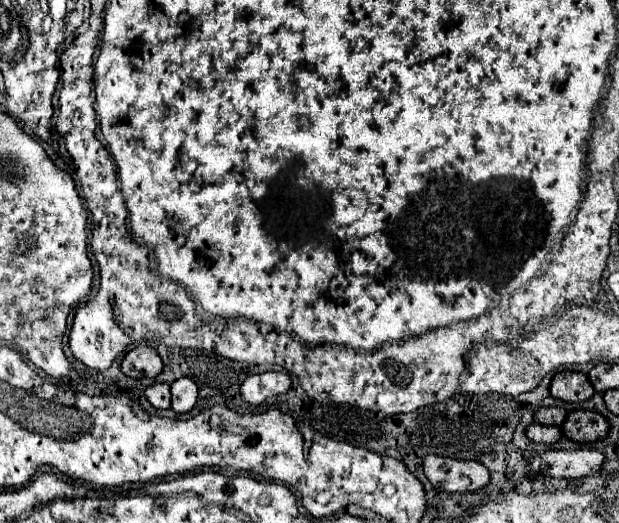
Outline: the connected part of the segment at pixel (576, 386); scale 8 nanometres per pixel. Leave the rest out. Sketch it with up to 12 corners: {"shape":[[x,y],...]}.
{"shape":[[564,370],[550,392],[564,402],[586,402],[594,388],[586,374]]}

